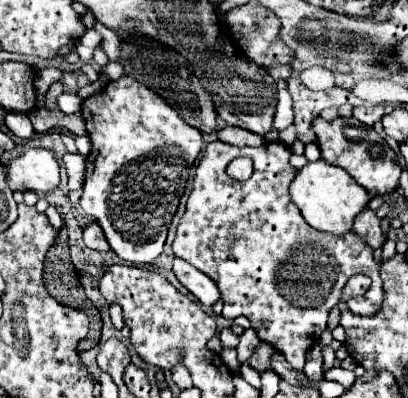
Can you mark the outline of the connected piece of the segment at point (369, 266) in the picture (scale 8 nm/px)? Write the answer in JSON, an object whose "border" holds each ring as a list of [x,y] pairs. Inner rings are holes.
{"border":[[[222,141],[206,145],[204,155],[196,167],[192,193],[186,203],[186,211],[176,229],[172,243],[174,255],[194,265],[216,281],[222,293],[226,319],[246,315],[258,337],[280,351],[296,370],[303,370],[306,351],[318,341],[326,329],[330,309],[340,301],[340,291],[352,275],[364,273],[378,281],[380,265],[374,261],[374,251],[354,233],[342,237],[312,229],[286,197],[286,189],[294,177],[294,167],[288,163],[290,149],[284,143],[264,143],[260,147],[234,147]],[[248,155],[254,161],[254,173],[248,181],[236,181],[226,173],[232,159]]]}

